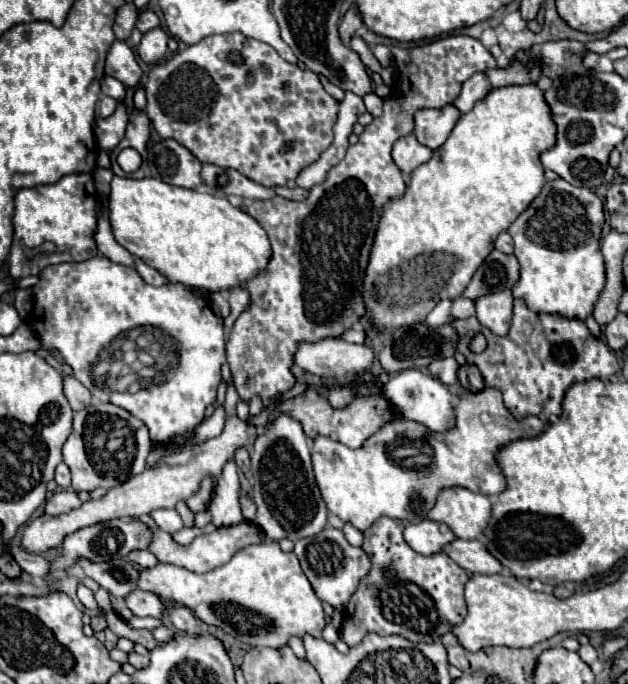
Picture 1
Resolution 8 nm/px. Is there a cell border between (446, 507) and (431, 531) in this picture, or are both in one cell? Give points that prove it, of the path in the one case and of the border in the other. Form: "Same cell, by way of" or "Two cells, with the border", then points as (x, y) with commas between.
Two cells, with the border (428, 519), (433, 520), (433, 522), (442, 522), (443, 524), (447, 524), (447, 526), (449, 526), (449, 528), (458, 537)

